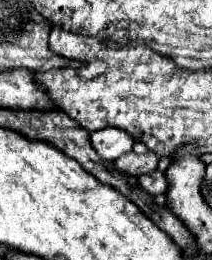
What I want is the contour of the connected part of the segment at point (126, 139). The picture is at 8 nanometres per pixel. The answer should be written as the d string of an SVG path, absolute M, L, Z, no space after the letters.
M114 127L94 131L90 135L90 139L92 139L92 147L106 161L114 161L114 159L122 157L124 153L130 153L132 145L134 145L132 135L126 135L126 131L118 131Z

